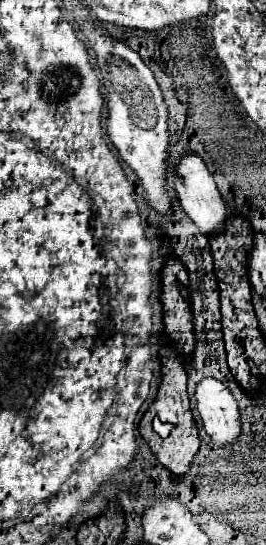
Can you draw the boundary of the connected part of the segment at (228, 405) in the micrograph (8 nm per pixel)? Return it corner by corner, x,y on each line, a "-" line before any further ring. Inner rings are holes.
203,378
195,392
205,432
211,440
225,448
239,440
241,414
227,386
215,378

